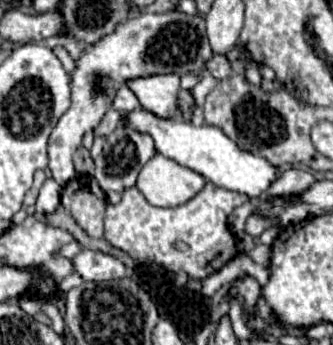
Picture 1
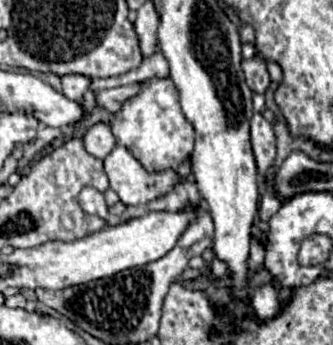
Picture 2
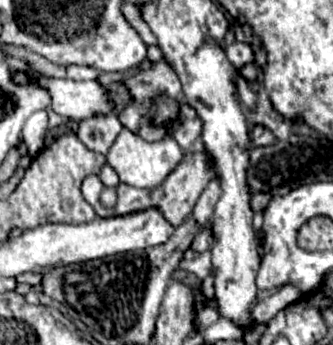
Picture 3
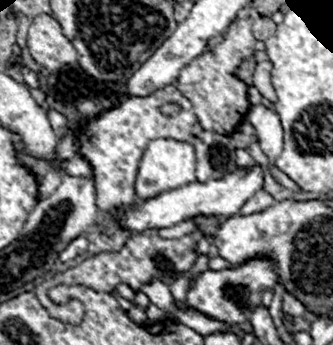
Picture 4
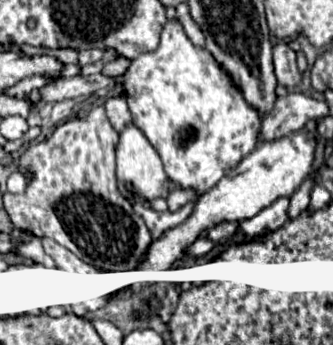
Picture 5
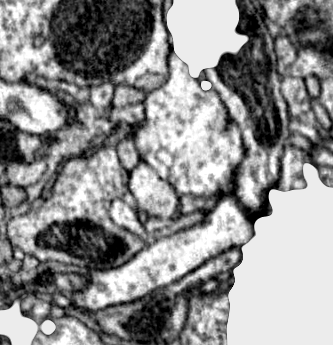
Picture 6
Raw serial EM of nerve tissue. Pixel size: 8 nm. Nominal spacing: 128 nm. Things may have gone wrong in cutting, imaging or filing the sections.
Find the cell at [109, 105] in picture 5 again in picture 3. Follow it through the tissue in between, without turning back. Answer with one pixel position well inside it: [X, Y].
[98, 132]

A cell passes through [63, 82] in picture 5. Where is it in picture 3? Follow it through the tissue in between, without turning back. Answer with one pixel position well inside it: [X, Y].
[162, 78]

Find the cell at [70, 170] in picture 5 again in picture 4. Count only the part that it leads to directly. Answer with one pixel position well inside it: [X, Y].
[219, 98]

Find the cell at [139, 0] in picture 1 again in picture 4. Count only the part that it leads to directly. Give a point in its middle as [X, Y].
[289, 306]

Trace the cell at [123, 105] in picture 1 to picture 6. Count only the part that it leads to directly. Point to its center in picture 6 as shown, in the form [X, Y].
[101, 96]

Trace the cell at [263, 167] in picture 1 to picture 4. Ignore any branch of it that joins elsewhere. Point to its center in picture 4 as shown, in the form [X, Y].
[223, 197]

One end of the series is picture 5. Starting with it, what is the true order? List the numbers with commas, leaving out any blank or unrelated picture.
5, 6, 2, 3, 4, 1

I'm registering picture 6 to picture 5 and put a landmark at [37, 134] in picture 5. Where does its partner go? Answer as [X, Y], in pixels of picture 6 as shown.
[40, 161]

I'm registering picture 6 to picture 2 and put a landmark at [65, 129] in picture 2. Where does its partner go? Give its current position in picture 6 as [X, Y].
[99, 145]

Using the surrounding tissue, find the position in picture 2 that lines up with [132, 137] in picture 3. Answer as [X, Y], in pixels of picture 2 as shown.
[134, 155]

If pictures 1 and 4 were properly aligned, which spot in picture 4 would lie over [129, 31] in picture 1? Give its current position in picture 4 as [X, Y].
[283, 261]

